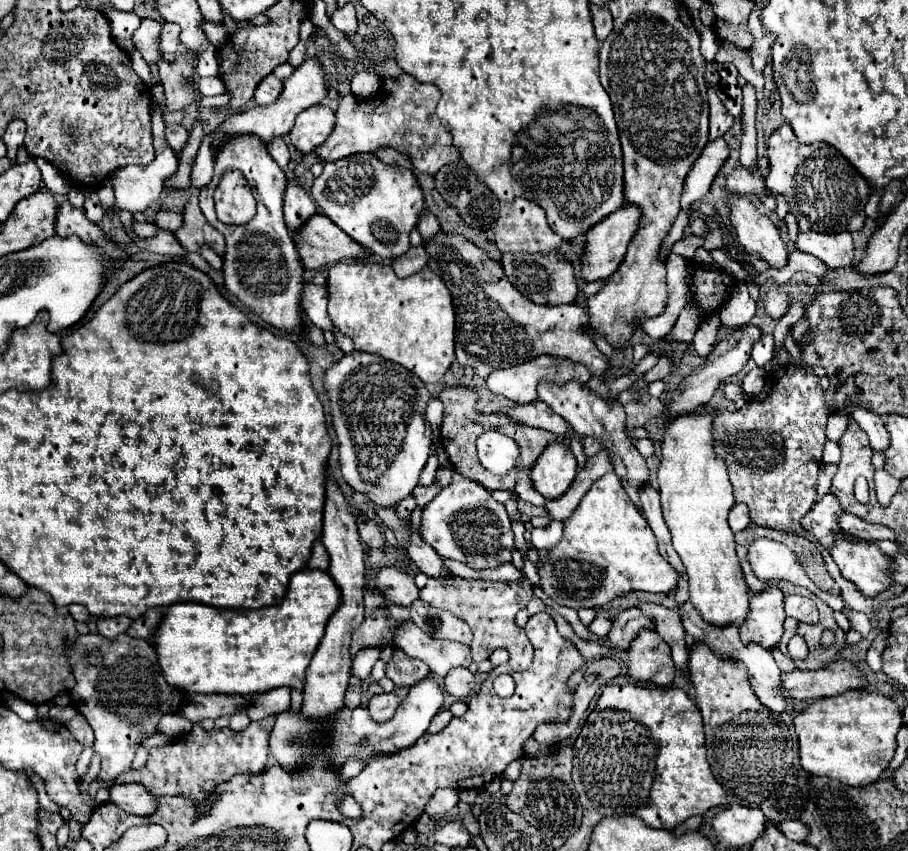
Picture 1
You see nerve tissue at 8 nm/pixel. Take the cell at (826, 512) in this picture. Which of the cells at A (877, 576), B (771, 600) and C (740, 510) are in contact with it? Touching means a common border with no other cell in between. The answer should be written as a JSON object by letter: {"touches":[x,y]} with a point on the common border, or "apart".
{"A":{"touches":[833,538]},"B":"apart","C":"apart"}

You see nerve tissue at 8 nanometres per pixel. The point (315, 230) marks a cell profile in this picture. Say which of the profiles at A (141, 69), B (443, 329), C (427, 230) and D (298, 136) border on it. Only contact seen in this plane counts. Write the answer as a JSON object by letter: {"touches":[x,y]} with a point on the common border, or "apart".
{"A":"apart","B":{"touches":[335,262]},"C":"apart","D":"apart"}

